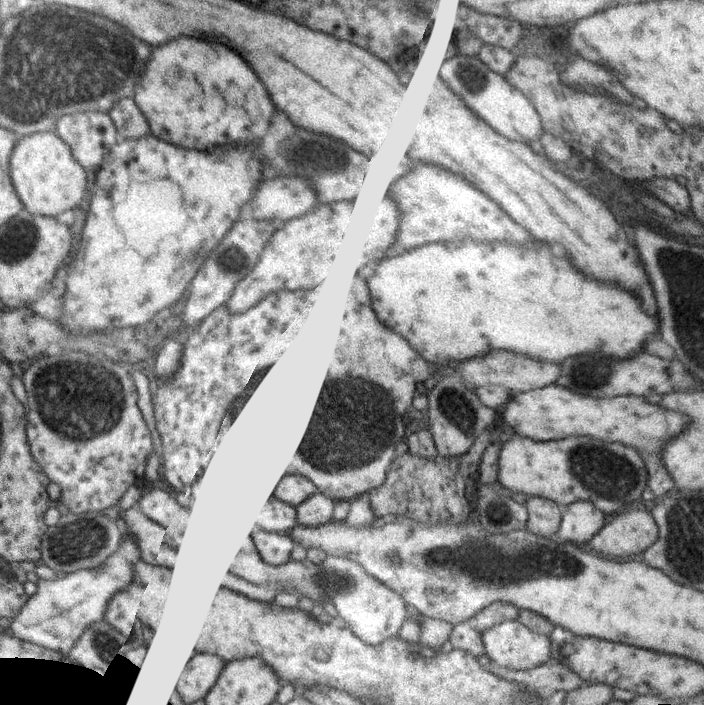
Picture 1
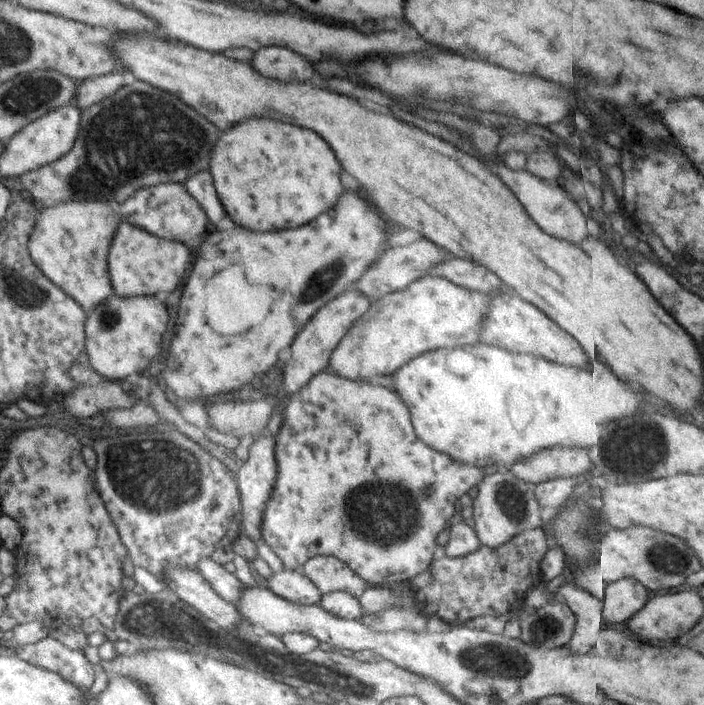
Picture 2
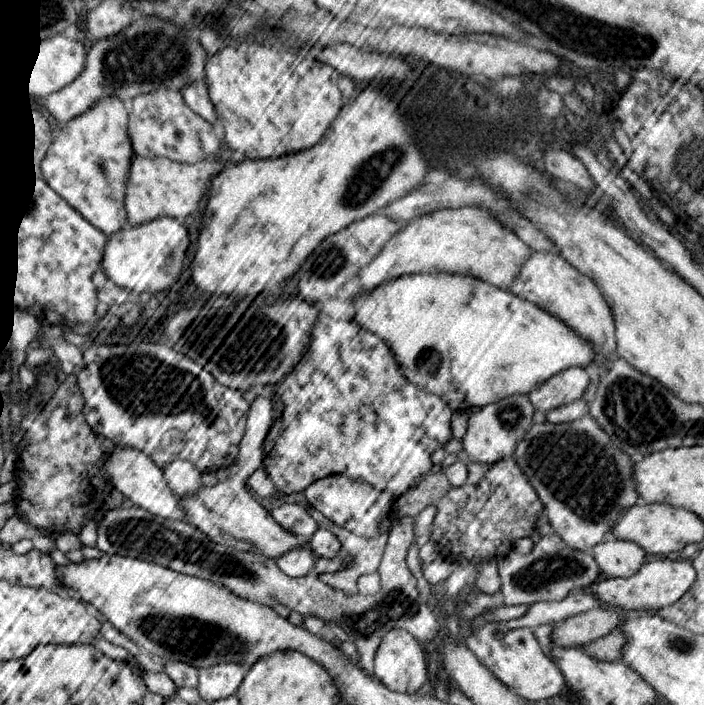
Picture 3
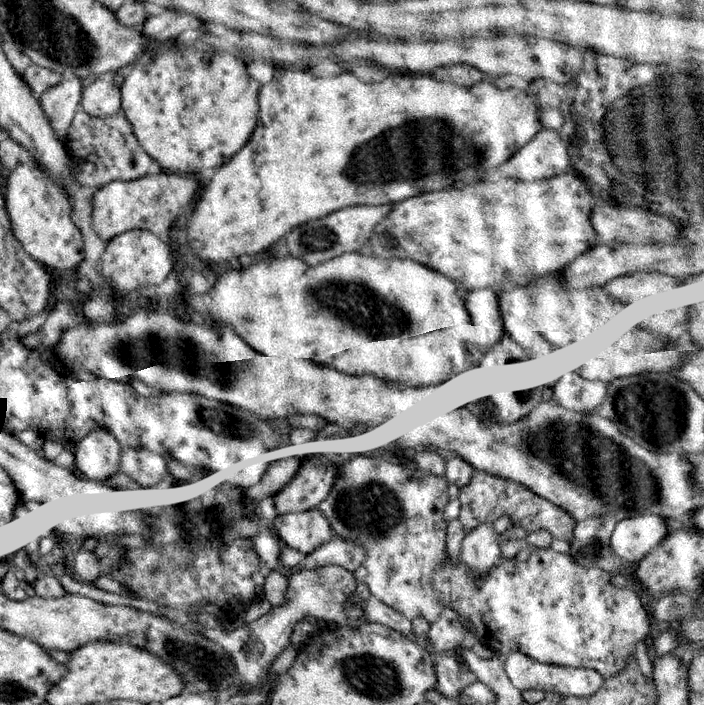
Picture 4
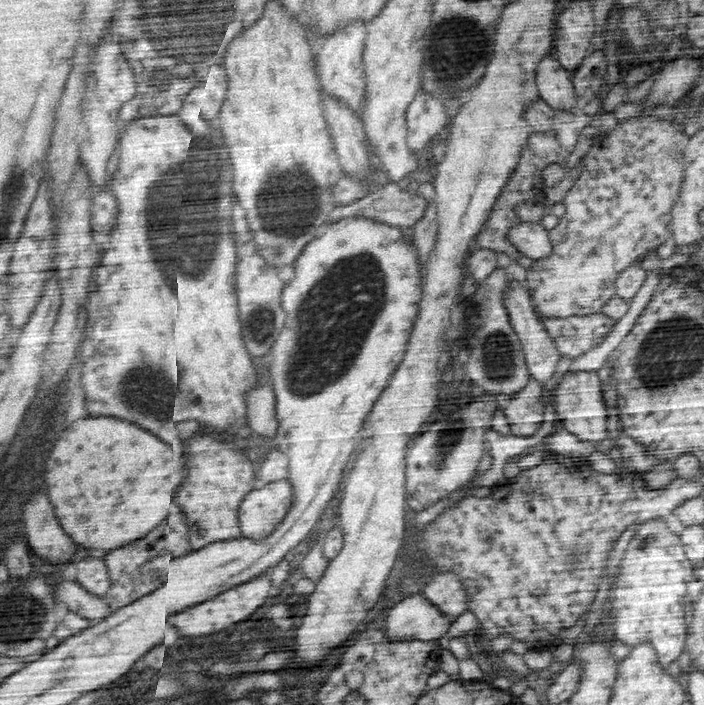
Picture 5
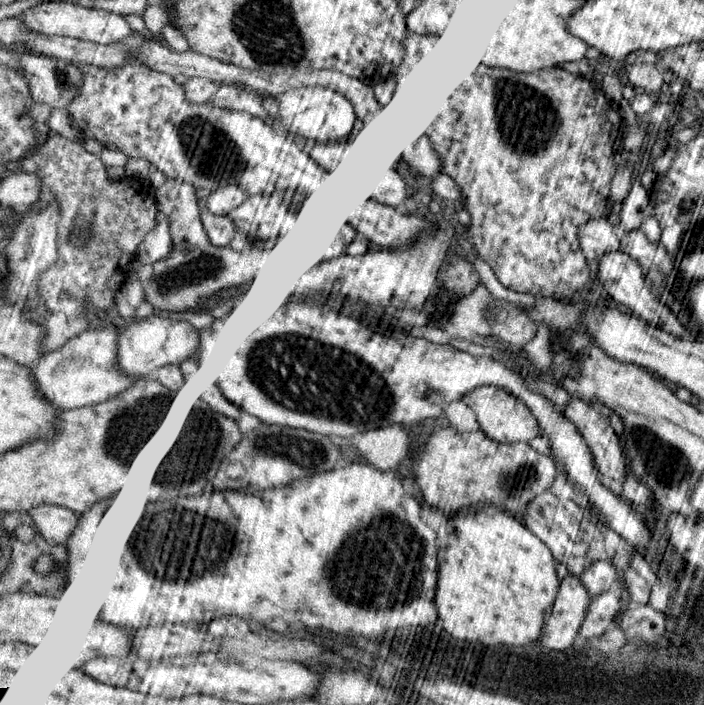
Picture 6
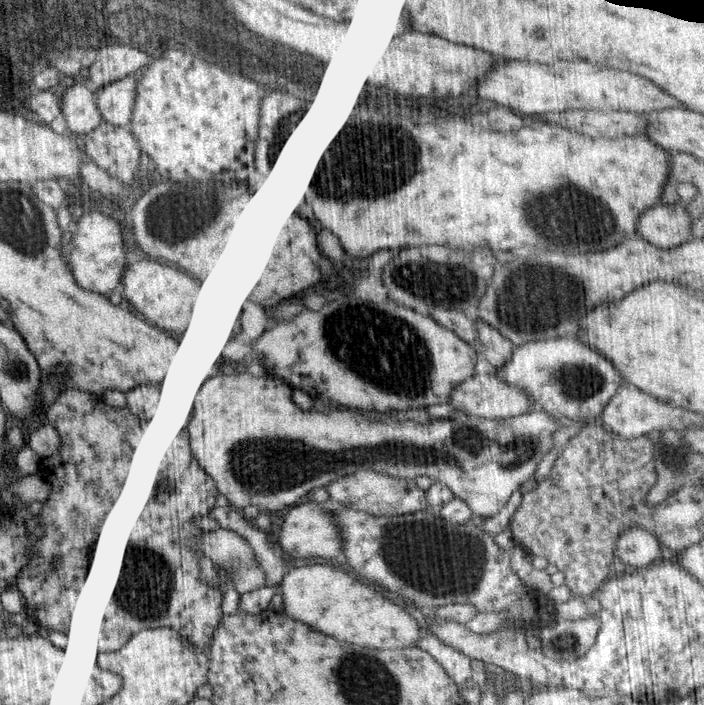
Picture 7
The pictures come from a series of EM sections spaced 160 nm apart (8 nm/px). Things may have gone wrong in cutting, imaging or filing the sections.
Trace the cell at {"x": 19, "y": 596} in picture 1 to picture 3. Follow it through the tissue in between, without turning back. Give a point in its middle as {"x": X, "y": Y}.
{"x": 35, "y": 570}

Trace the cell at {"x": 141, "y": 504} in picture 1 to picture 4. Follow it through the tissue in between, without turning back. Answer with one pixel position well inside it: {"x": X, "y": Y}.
{"x": 146, "y": 468}

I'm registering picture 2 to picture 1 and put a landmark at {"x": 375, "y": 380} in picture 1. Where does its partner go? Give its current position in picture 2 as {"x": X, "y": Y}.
{"x": 416, "y": 479}

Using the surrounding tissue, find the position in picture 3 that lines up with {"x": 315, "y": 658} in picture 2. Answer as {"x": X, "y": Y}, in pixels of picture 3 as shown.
{"x": 304, "y": 588}

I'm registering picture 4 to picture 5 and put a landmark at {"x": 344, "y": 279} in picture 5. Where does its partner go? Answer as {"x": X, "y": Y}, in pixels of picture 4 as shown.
{"x": 389, "y": 305}

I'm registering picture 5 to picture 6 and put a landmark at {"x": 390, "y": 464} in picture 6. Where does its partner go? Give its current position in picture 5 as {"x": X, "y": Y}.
{"x": 234, "y": 382}

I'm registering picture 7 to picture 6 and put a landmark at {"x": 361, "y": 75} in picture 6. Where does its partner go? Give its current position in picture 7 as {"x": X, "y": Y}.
{"x": 266, "y": 630}

